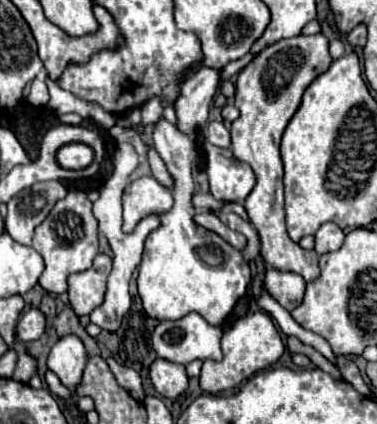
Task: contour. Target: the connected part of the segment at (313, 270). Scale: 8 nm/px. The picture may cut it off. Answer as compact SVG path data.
M301 34L269 46L249 66L245 66L237 78L235 108L241 114L231 124L231 150L235 158L247 162L257 176L257 184L243 206L261 236L261 256L269 266L297 272L307 282L319 276L319 256L315 250L303 250L299 244L295 244L285 230L283 162L279 154L279 142L285 126L301 104L303 92L331 66L331 62L333 58L329 56L329 40L323 34Z

